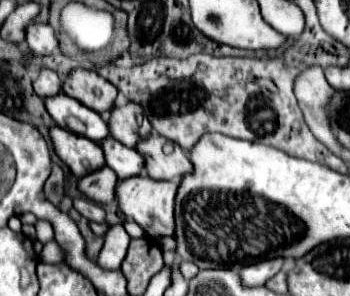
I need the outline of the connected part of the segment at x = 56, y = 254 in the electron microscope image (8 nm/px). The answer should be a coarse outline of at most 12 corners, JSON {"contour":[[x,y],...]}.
{"contour":[[52,240],[44,244],[40,260],[64,262]]}

